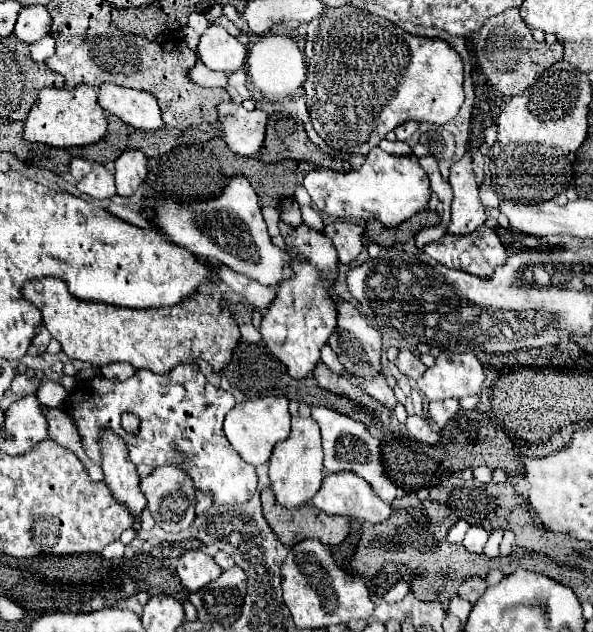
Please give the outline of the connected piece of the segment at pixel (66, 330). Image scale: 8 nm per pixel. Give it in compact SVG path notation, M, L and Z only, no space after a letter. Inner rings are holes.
M45 276L27 282L23 296L41 310L45 326L61 342L63 352L71 360L83 360L97 368L113 362L129 362L135 368L149 368L163 374L177 364L191 364L203 358L219 372L231 362L233 350L239 344L239 326L231 310L221 306L221 292L197 292L177 306L135 310L79 300L69 294L63 280Z

